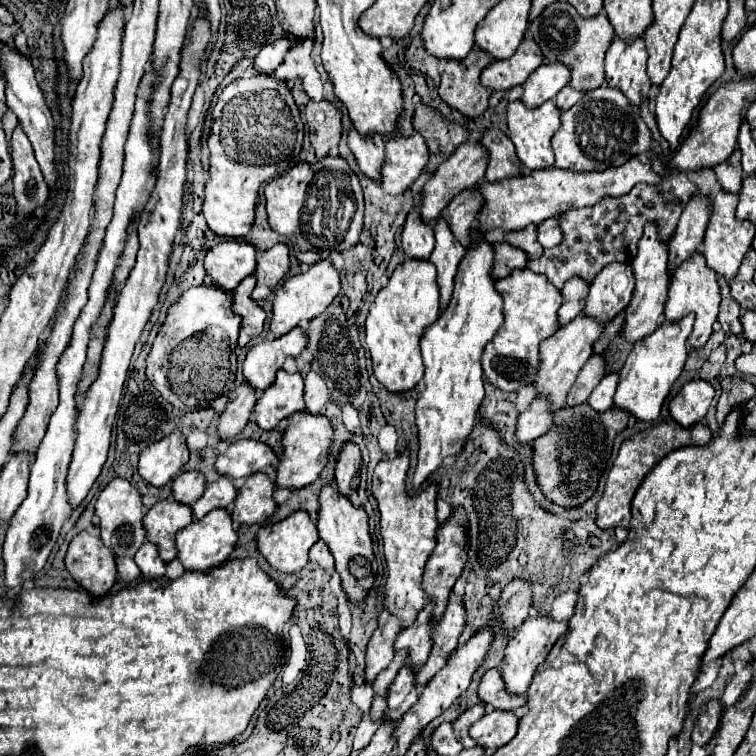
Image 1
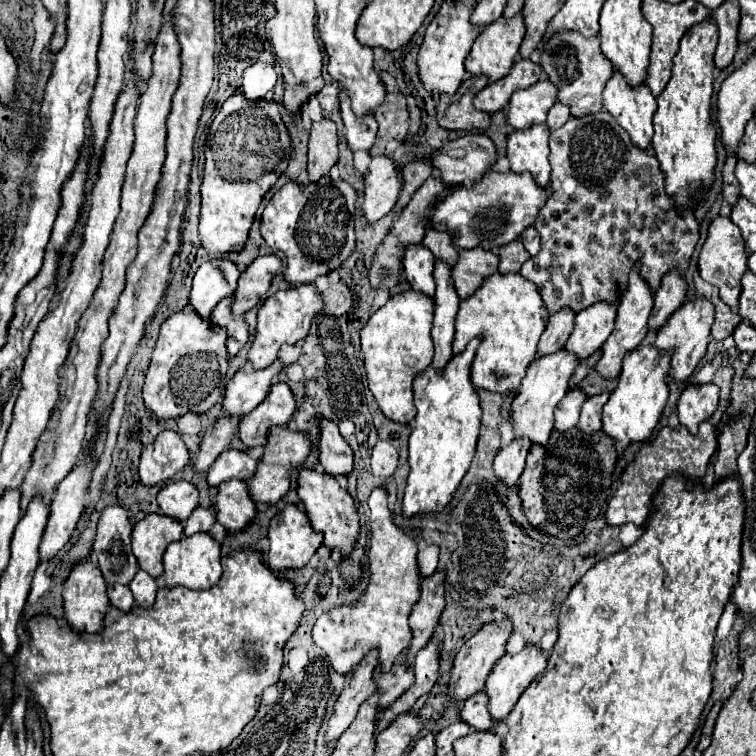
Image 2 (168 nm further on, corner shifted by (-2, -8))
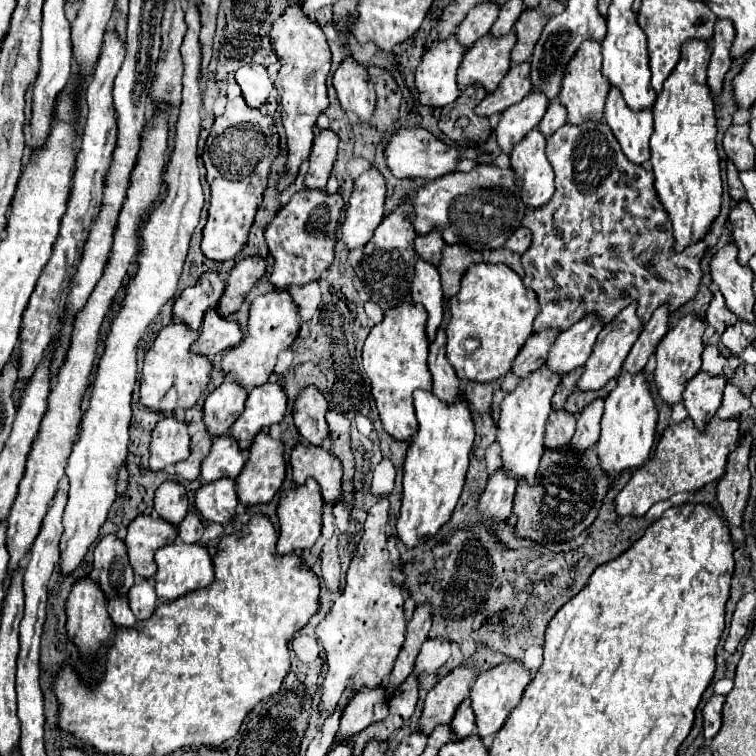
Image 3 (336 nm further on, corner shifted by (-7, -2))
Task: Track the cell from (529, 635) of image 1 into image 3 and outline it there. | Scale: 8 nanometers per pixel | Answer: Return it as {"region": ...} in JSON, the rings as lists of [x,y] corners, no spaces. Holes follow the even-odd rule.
{"region":[[[509,660],[499,666],[493,666],[477,676],[477,682],[471,688],[471,702],[473,702],[473,712],[477,714],[477,734],[485,740],[493,738],[509,712],[519,704],[525,686],[531,682],[531,672],[525,668],[521,660]]]}

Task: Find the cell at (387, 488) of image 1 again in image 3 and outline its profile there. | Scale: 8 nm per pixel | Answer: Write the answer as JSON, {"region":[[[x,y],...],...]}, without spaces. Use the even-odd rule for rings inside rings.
{"region":[[[387,496],[379,498],[365,520],[365,534],[357,546],[357,554],[347,572],[347,584],[335,600],[327,616],[317,626],[317,638],[327,652],[327,676],[321,692],[321,710],[333,712],[347,686],[359,690],[361,686],[375,688],[387,680],[393,662],[405,644],[405,598],[403,584],[393,582],[395,564],[387,550]]]}

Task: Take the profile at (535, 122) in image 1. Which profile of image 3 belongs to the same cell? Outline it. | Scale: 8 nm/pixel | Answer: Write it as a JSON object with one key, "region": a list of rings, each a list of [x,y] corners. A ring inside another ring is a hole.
{"region":[[[533,128],[511,152],[511,168],[523,180],[523,202],[531,208],[543,206],[555,192],[553,168],[545,156],[545,136]]]}

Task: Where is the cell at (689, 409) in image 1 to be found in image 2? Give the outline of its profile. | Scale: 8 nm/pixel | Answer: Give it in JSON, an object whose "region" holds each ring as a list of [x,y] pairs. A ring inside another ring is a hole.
{"region":[[[688,384],[678,400],[678,418],[680,424],[686,426],[692,434],[698,432],[698,424],[708,420],[720,398],[720,388],[716,384]]]}

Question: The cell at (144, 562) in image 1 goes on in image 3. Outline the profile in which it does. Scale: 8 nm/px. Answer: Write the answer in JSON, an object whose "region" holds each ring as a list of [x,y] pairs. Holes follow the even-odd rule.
{"region":[[[137,578],[137,582],[131,586],[127,598],[129,598],[129,606],[131,606],[133,614],[137,616],[137,620],[147,620],[155,612],[157,592],[153,590],[151,580]]]}

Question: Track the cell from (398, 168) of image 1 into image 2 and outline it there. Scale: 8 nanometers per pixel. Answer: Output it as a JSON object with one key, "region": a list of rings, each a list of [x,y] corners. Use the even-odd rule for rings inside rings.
{"region":[[[376,156],[364,172],[364,220],[368,224],[384,218],[396,204],[402,182],[398,170],[388,156]]]}

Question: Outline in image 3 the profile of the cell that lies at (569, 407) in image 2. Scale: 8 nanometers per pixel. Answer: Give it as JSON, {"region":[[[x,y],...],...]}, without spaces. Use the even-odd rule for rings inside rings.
{"region":[[[553,410],[545,428],[545,446],[547,448],[563,448],[571,442],[575,434],[577,414],[571,414],[567,410]]]}

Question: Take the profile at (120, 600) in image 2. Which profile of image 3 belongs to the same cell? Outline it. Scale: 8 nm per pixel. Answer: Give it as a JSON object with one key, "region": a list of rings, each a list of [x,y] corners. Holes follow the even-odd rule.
{"region":[[[127,596],[125,598],[111,598],[107,608],[109,608],[111,620],[115,626],[133,626],[137,622],[137,618],[133,618],[133,612],[129,610]]]}

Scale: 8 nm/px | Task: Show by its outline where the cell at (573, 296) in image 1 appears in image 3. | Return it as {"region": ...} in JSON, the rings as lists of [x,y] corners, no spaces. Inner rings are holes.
{"region":[[[541,330],[541,334],[533,334],[521,348],[521,354],[515,358],[513,372],[525,378],[529,372],[541,368],[557,336],[559,336],[559,330]]]}

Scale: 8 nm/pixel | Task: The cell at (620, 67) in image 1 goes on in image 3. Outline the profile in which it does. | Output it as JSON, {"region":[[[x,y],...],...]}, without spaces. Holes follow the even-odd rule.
{"region":[[[613,86],[605,104],[605,120],[631,162],[643,164],[649,160],[649,138],[653,134],[651,108],[629,110],[621,98],[621,92]]]}

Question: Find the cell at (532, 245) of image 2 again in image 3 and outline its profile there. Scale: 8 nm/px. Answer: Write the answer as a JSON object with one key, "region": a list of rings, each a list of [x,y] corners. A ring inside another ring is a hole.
{"region":[[[525,226],[517,228],[517,230],[511,234],[511,238],[505,242],[505,248],[513,250],[513,252],[519,252],[519,254],[527,252],[529,246],[531,246],[531,234],[529,234],[529,228],[525,228]]]}

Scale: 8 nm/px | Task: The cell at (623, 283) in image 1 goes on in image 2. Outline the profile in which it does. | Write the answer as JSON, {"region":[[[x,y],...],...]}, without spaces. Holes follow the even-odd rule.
{"region":[[[592,304],[592,308],[578,312],[574,330],[564,348],[568,348],[568,352],[572,352],[578,360],[586,360],[590,354],[600,350],[604,340],[610,336],[614,318],[616,308],[608,308],[608,304]]]}

